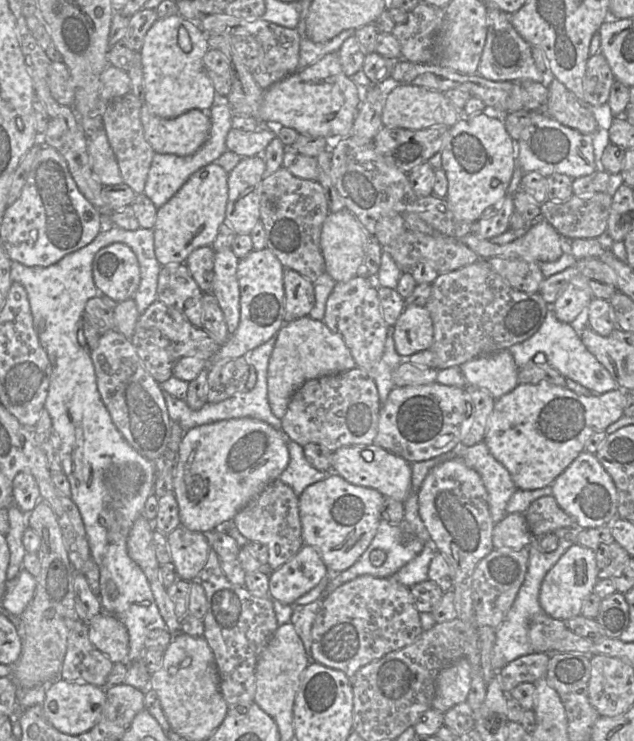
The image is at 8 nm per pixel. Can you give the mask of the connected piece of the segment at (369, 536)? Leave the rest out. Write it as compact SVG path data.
M334 472L301 493L298 506L304 545L318 550L328 574L348 569L368 548L381 521L384 498L376 489L353 485Z

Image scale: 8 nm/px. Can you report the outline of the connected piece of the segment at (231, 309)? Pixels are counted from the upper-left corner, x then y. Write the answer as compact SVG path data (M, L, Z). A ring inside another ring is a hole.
M231 248L215 252L212 293L224 314L228 333L232 335L240 321L240 288L237 279L239 258Z

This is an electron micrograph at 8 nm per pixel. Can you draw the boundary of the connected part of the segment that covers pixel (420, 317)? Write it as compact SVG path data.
M406 305L393 328L393 339L399 355L410 357L419 351L431 349L434 328L430 313L425 306Z

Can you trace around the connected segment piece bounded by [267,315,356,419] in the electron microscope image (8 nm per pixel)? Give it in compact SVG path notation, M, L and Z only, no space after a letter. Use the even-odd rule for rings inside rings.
M309 315L284 323L277 332L277 339L272 350L268 364L268 401L272 413L282 419L286 413L289 401L294 392L306 381L323 376L345 372L356 367L353 356L344 340L332 332L320 320L312 319Z

